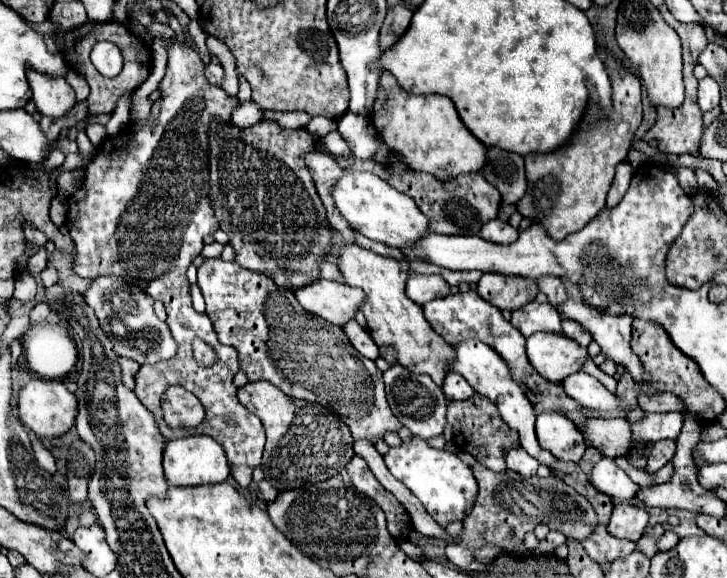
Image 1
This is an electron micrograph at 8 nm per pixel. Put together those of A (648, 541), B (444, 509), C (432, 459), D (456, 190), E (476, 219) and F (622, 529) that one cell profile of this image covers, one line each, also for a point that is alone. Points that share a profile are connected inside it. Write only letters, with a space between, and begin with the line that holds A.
A
B C
D E
F

